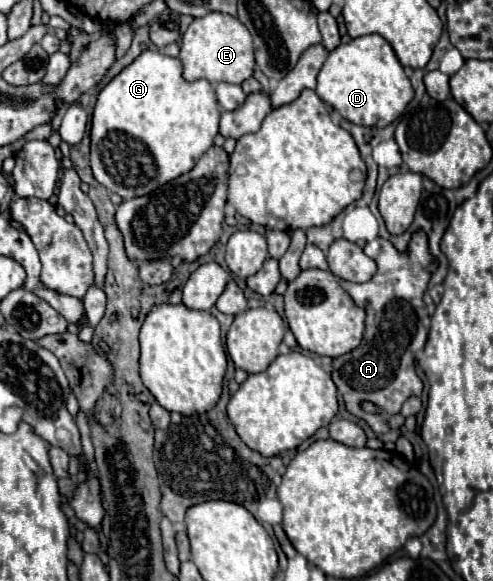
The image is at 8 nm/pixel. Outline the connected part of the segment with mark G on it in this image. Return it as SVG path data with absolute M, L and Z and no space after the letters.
M143 51L103 87L95 103L91 121L91 169L95 179L123 199L149 195L175 177L189 173L199 157L207 153L219 131L219 113L215 89L207 79L185 81L183 65L177 57L161 55L159 51Z

